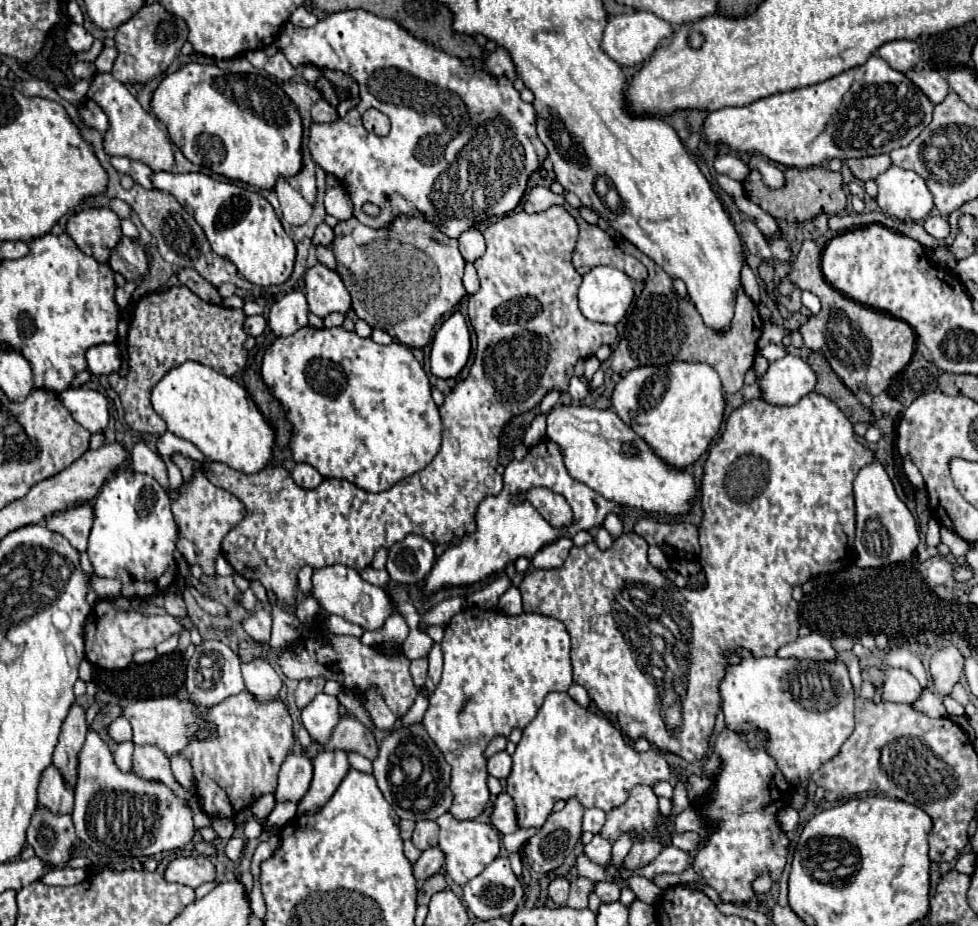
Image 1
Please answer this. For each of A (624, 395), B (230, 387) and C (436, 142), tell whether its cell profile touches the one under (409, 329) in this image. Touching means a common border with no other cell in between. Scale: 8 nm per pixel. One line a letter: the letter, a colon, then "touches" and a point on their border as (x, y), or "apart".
A: apart
B: apart
C: touches (400, 218)

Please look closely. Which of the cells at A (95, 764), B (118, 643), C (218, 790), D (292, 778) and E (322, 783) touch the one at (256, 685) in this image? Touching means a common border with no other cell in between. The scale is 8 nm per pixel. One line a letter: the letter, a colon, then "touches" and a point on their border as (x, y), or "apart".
A: apart
B: apart
C: touches (257, 698)
D: apart
E: apart

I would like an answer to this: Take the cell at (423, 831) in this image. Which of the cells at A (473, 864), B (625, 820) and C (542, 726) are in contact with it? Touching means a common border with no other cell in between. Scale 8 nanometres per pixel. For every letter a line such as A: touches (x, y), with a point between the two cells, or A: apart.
A: touches (438, 832)
B: apart
C: apart

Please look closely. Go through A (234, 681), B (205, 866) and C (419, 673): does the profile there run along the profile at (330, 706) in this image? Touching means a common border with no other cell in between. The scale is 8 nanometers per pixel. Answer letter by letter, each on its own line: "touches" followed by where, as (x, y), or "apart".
A: apart
B: apart
C: apart

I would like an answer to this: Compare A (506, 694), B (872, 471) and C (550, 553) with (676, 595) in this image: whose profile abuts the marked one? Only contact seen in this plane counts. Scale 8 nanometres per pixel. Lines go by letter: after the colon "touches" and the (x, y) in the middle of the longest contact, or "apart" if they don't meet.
A: touches (566, 632)
B: touches (855, 508)
C: touches (560, 565)

